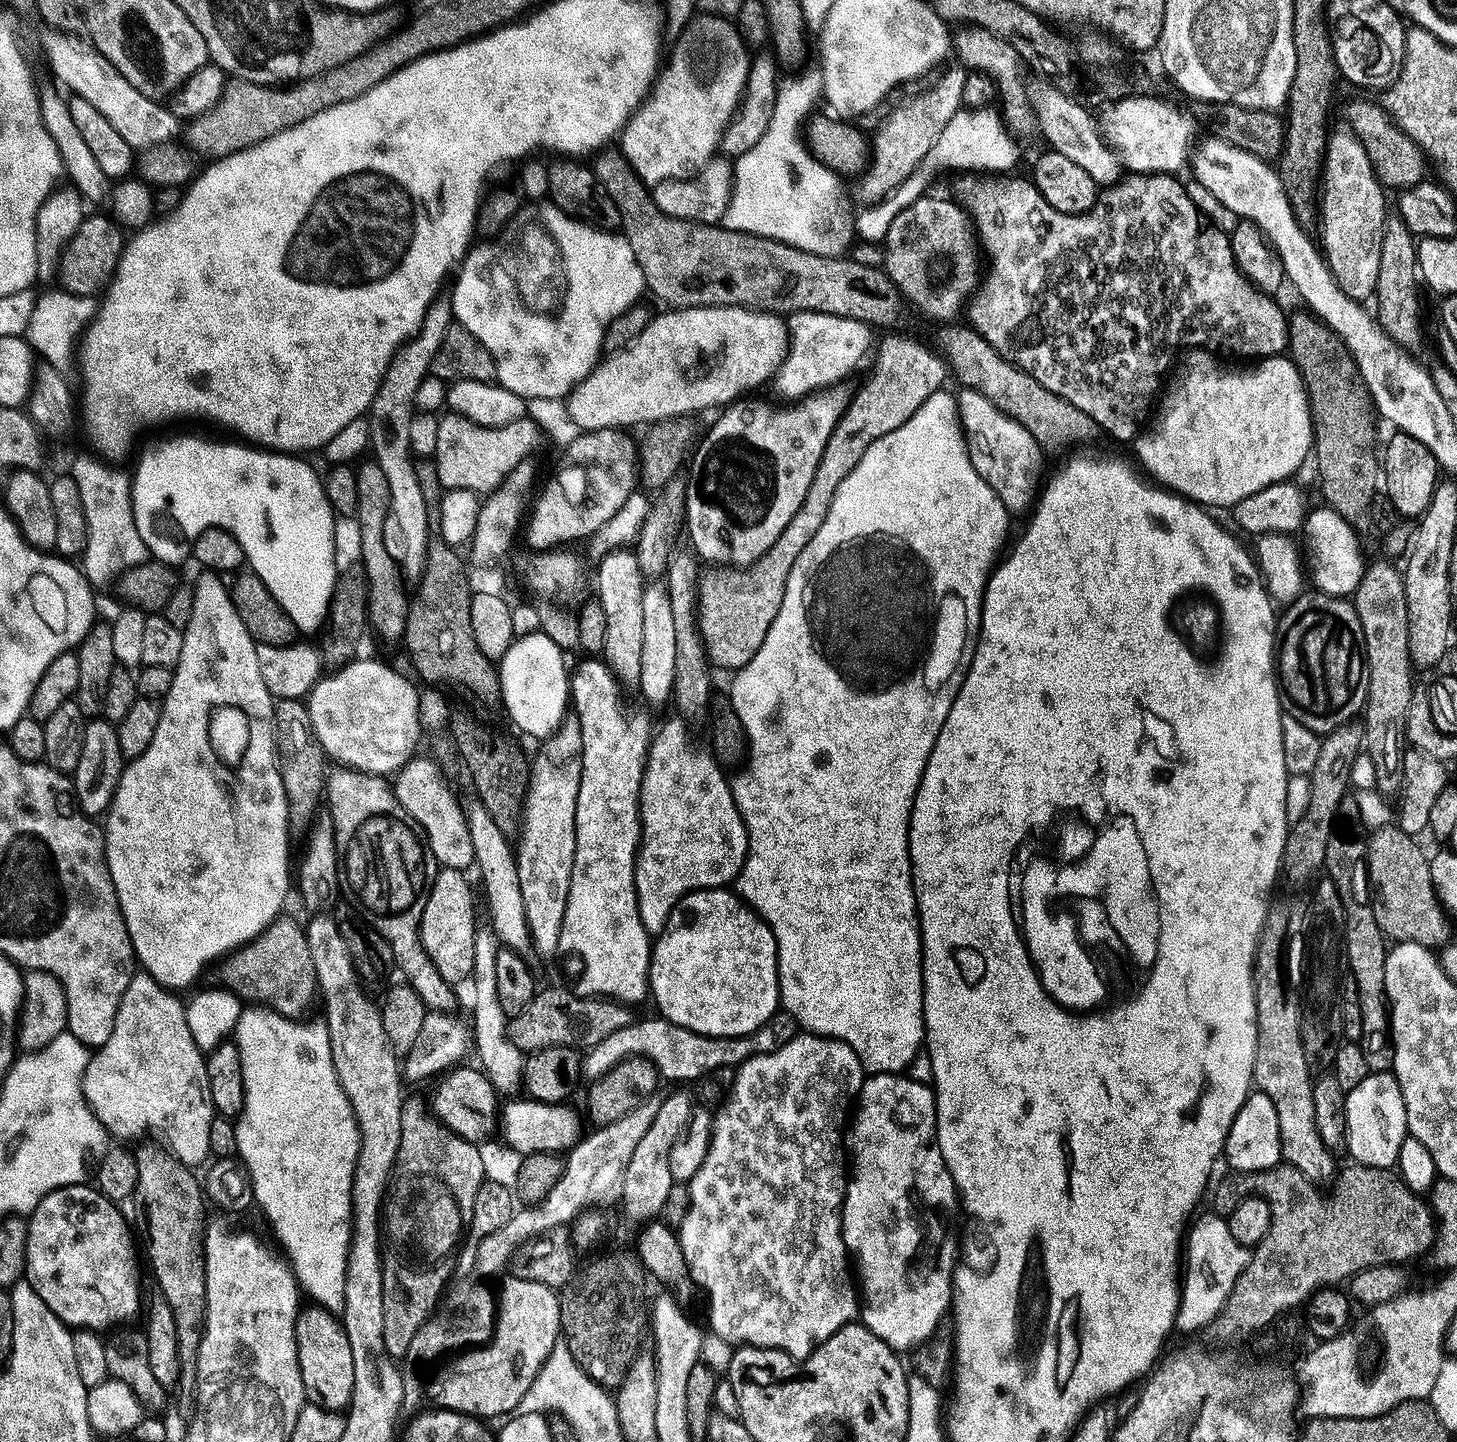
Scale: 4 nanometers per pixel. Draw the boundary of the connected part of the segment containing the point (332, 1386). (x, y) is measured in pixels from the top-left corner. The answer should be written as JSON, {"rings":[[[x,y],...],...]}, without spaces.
{"rings":[[[310,1307],[301,1311],[300,1320],[296,1323],[304,1395],[309,1404],[343,1413],[351,1405],[352,1395],[358,1387],[354,1350],[350,1346],[350,1338],[344,1333],[343,1323],[333,1313],[324,1307]]]}

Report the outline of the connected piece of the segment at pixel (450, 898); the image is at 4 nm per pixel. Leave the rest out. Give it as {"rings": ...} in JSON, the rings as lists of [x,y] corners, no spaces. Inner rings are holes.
{"rings":[[[446,868],[436,878],[430,898],[426,902],[424,917],[420,923],[420,941],[428,957],[438,966],[438,974],[453,986],[467,985],[474,970],[474,946],[476,945],[476,904],[472,901],[469,877],[463,872]]]}

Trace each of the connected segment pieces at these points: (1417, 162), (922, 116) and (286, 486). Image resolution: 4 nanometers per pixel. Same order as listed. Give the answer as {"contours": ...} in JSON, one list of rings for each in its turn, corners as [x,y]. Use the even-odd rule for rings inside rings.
{"contours":[[[[1364,98],[1348,101],[1342,108],[1343,121],[1357,135],[1364,146],[1375,174],[1380,183],[1386,188],[1407,190],[1414,185],[1423,183],[1426,179],[1427,156],[1413,140],[1393,123],[1388,112],[1381,103],[1370,102]]],[[[956,66],[953,72],[946,73],[929,92],[922,93],[917,100],[912,100],[909,104],[902,105],[901,108],[900,106],[897,107],[886,122],[879,127],[879,130],[875,133],[877,135],[876,144],[874,140],[870,167],[859,181],[859,183],[861,182],[860,196],[865,200],[863,202],[865,205],[879,204],[881,201],[887,200],[893,193],[896,193],[898,188],[914,174],[914,170],[918,169],[918,164],[934,150],[935,144],[942,137],[942,132],[949,125],[950,120],[965,107],[964,91],[968,88],[967,75],[969,76],[969,73],[963,67]]],[[[172,436],[169,438],[169,440],[164,440],[161,442],[161,444],[154,445],[153,448],[150,449],[149,452],[141,458],[140,465],[138,465],[136,468],[136,476],[134,472],[134,475],[131,477],[132,509],[134,510],[134,522],[138,526],[138,534],[142,534],[142,542],[146,542],[146,546],[148,547],[151,559],[153,561],[167,564],[169,566],[180,566],[180,563],[182,563],[184,559],[187,561],[192,555],[194,542],[202,534],[206,534],[206,530],[208,528],[221,528],[222,530],[226,530],[230,534],[234,534],[234,538],[238,538],[238,542],[240,543],[240,545],[242,546],[242,550],[244,551],[244,558],[247,567],[251,569],[255,576],[257,576],[258,578],[262,578],[262,582],[266,582],[266,590],[270,590],[270,594],[274,594],[274,598],[282,606],[282,610],[286,610],[286,614],[291,618],[292,621],[295,622],[297,629],[299,629],[301,633],[316,631],[316,633],[319,633],[321,629],[325,627],[329,612],[331,610],[331,604],[332,599],[335,596],[338,575],[338,565],[335,548],[335,524],[337,520],[337,515],[335,512],[333,512],[332,507],[330,506],[330,502],[328,501],[328,495],[326,494],[326,490],[324,489],[324,480],[322,479],[322,476],[319,476],[319,474],[311,468],[310,465],[303,464],[303,462],[300,461],[303,459],[297,458],[295,455],[277,454],[271,450],[257,450],[255,447],[249,446],[247,443],[244,442],[235,443],[236,444],[207,444],[207,442],[204,441],[203,438],[200,436]]]]}

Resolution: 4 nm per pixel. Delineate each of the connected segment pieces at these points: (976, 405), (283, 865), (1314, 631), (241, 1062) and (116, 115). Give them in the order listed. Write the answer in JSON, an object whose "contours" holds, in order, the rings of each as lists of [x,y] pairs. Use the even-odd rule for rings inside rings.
{"contours":[[[[964,390],[961,393],[958,396],[958,423],[966,433],[968,453],[974,470],[978,470],[982,482],[986,482],[986,486],[990,486],[990,490],[998,494],[998,498],[1007,506],[1009,513],[1031,513],[1042,491],[1040,475],[1044,472],[1045,449],[1040,447],[1040,443],[1032,437],[1030,430],[1026,430],[1026,426],[1019,424],[1013,416],[1007,416],[1002,410],[998,410],[998,406],[990,402],[990,398],[986,398],[981,392],[971,390]]],[[[216,574],[201,575],[201,580],[194,584],[194,614],[187,628],[183,629],[184,645],[180,664],[174,670],[174,686],[170,694],[162,701],[164,713],[162,722],[158,722],[158,734],[154,734],[154,742],[150,742],[150,750],[142,754],[142,758],[131,761],[122,774],[122,782],[116,791],[112,807],[106,813],[107,860],[109,873],[113,876],[114,889],[117,891],[118,902],[121,904],[121,916],[126,930],[136,951],[139,967],[147,975],[153,976],[163,988],[177,994],[183,988],[192,988],[213,966],[220,964],[225,957],[246,947],[252,940],[258,939],[263,932],[285,911],[284,903],[288,900],[288,891],[294,888],[294,872],[288,869],[288,795],[282,782],[280,765],[276,763],[276,727],[274,726],[274,699],[262,676],[259,665],[257,642],[246,630],[242,618],[238,618],[238,610],[232,601],[229,585],[223,584]],[[208,860],[228,860],[224,872],[228,877],[215,884],[212,880],[204,880],[212,872]]],[[[1308,590],[1304,595],[1287,605],[1288,612],[1279,617],[1278,628],[1282,635],[1278,640],[1278,687],[1280,689],[1280,703],[1287,715],[1298,718],[1306,730],[1314,730],[1322,738],[1332,732],[1337,732],[1344,725],[1353,723],[1363,713],[1368,702],[1368,651],[1366,650],[1366,634],[1362,630],[1362,622],[1358,618],[1358,610],[1351,599],[1340,599],[1336,596],[1327,596],[1320,591]]],[[[249,1007],[242,1012],[234,1033],[240,1050],[227,1040],[207,1057],[211,1098],[217,1113],[236,1120],[244,1110],[244,1117],[235,1125],[238,1156],[250,1173],[255,1203],[276,1226],[276,1236],[288,1247],[295,1272],[304,1272],[304,1260],[316,1260],[320,1268],[324,1268],[324,1260],[344,1264],[344,1244],[332,1244],[332,1240],[352,1240],[352,1187],[360,1157],[360,1127],[334,1070],[327,1023],[306,1023],[281,1016],[269,1007]],[[300,1240],[328,1240],[328,1244],[312,1244],[312,1252],[300,1252],[300,1248],[308,1248]]],[[[49,31],[47,35],[44,48],[48,51],[53,74],[73,92],[73,97],[90,102],[90,106],[97,108],[109,120],[110,126],[114,126],[114,130],[118,130],[118,134],[130,142],[133,150],[163,148],[181,139],[180,117],[163,103],[146,98],[146,94],[134,90],[134,86],[130,86],[130,82],[122,78],[120,71],[94,46],[84,45],[83,39],[65,36],[63,32]]]]}

